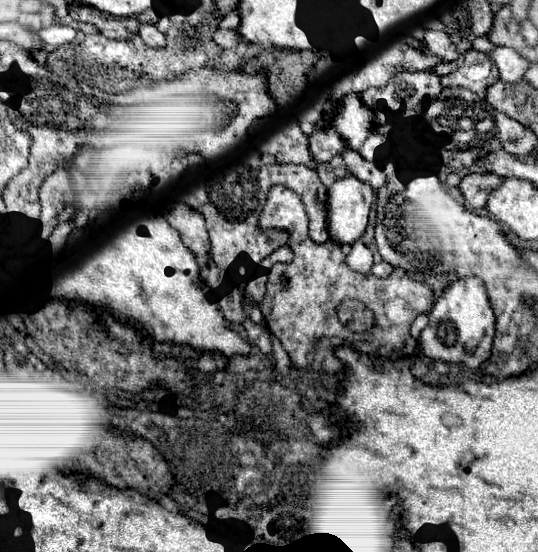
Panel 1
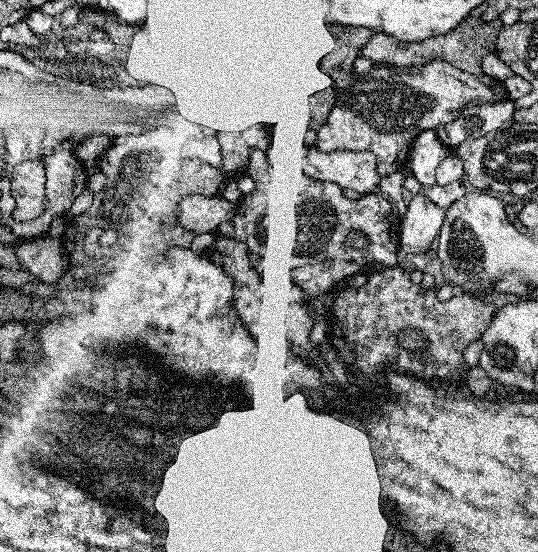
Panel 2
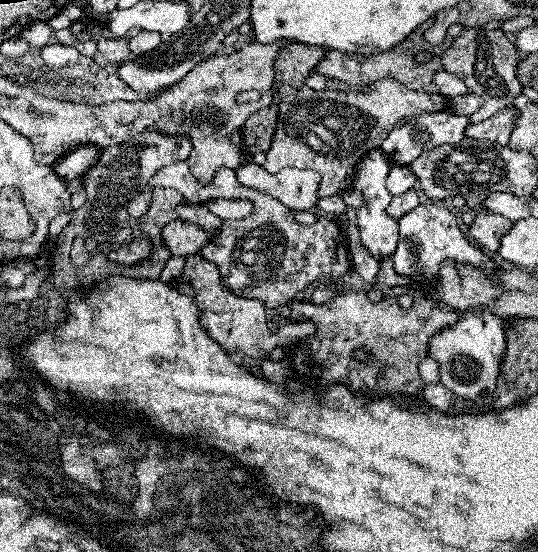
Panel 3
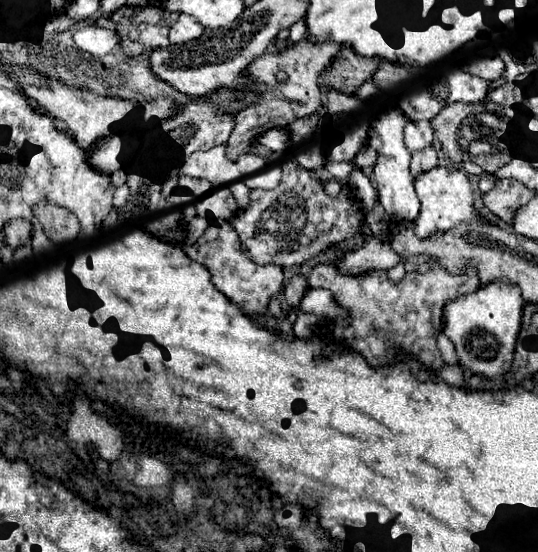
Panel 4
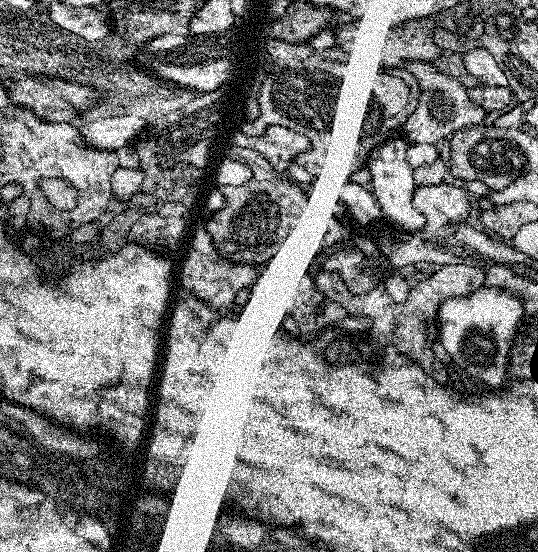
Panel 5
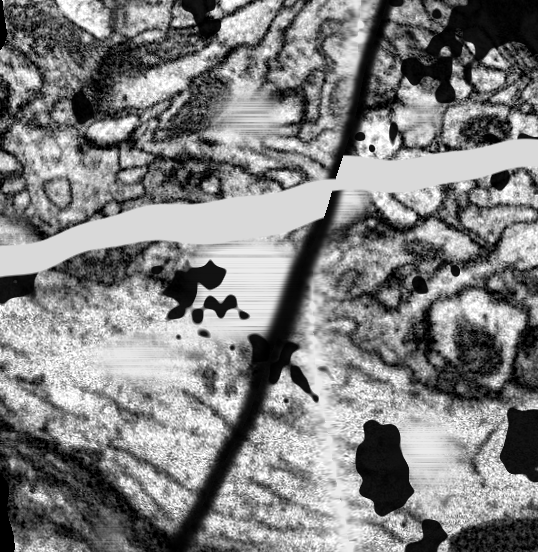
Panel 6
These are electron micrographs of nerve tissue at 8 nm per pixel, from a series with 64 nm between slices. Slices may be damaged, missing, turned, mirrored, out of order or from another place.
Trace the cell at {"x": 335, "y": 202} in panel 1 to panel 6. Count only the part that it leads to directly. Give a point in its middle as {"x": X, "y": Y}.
{"x": 377, "y": 140}

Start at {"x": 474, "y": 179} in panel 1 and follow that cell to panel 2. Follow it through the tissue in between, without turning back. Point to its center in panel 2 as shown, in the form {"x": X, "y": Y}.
{"x": 537, "y": 216}

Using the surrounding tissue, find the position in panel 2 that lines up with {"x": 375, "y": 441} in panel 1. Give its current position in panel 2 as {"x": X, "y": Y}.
{"x": 439, "y": 465}

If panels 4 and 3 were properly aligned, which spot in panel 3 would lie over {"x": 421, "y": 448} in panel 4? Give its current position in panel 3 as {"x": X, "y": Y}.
{"x": 408, "y": 469}

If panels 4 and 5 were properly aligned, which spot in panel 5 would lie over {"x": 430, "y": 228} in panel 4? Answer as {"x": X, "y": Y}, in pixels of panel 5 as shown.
{"x": 431, "y": 245}

